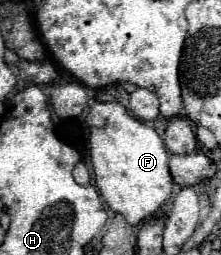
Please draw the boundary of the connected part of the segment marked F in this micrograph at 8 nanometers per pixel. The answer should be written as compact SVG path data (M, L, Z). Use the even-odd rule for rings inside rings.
M94 103L86 113L94 181L104 201L122 213L131 227L152 217L170 199L174 183L168 173L168 151L160 135L132 117L122 103Z

